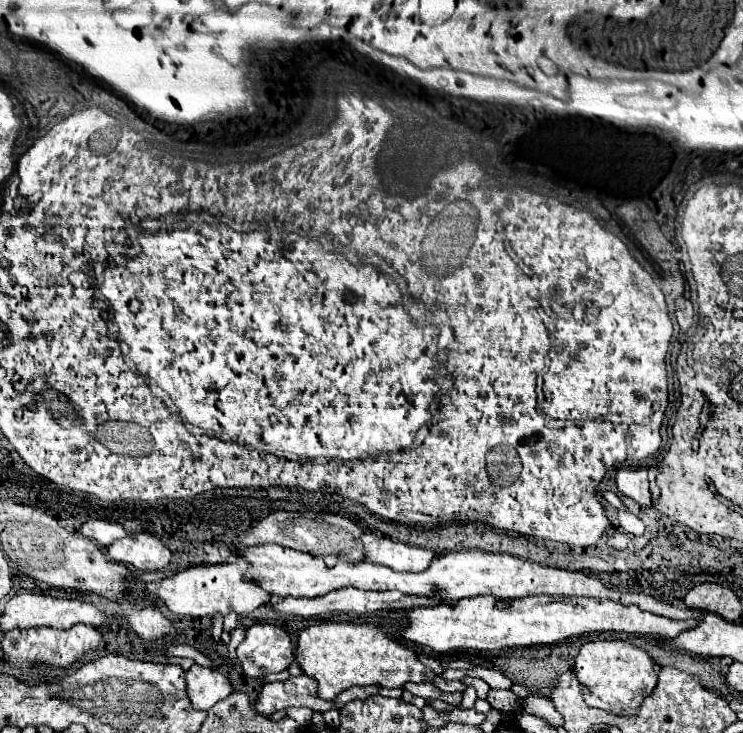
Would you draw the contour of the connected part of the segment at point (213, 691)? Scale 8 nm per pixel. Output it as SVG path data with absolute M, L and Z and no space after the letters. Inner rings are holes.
M193 664L185 672L185 682L187 696L195 710L209 710L215 702L227 698L227 694L233 692L227 676L199 664Z

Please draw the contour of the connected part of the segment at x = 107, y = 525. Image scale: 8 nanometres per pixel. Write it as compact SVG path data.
M87 520L81 526L81 534L89 540L95 540L99 546L111 546L115 540L125 536L125 530L121 524L107 522L107 520Z

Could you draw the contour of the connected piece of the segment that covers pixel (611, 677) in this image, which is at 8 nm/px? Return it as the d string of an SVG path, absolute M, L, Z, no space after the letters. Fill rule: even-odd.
M603 640L603 642L587 642L581 646L575 658L575 676L589 690L589 698L585 698L587 706L603 708L607 712L619 714L635 714L639 702L653 692L657 686L655 664L649 654L629 642L621 640Z

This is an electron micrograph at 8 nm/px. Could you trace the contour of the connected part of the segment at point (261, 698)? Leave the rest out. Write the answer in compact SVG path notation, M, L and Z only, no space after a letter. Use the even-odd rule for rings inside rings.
M305 674L297 678L289 678L285 682L271 682L261 686L257 694L257 702L255 702L255 710L259 714L271 716L279 710L287 710L289 706L307 706L315 712L341 708L333 700L321 700L315 694L315 680L307 678Z

